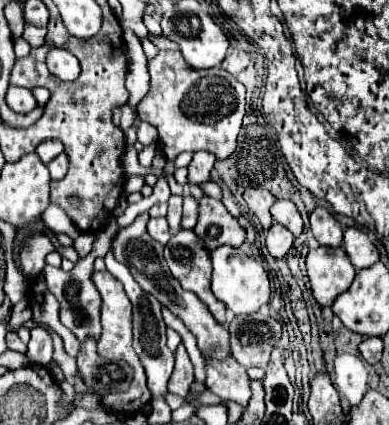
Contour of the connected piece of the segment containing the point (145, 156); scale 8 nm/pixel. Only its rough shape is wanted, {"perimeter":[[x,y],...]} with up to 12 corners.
{"perimeter":[[157,144],[145,146],[139,152],[139,164],[151,168],[157,154]]}

